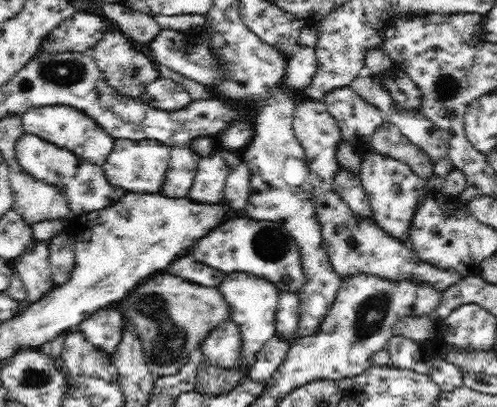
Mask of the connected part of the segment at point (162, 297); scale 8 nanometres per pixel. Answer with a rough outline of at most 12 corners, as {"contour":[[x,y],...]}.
{"contour":[[169,274],[120,310],[150,372],[177,374],[224,319],[218,288]]}

